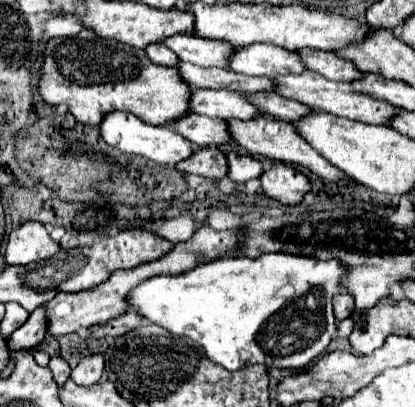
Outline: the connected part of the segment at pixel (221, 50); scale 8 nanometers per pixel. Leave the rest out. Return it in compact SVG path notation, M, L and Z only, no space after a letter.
M175 34L163 40L181 62L191 62L197 66L219 66L223 68L223 56L231 52L231 44L219 44L219 40L203 40L191 34Z

